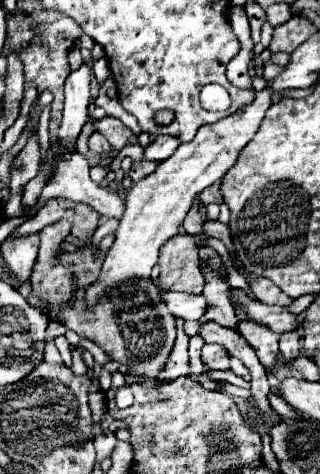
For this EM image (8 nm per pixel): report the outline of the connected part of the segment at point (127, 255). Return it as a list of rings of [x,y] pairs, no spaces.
[[[270,88],[256,92],[256,100],[250,106],[244,106],[236,114],[226,116],[226,118],[218,120],[216,124],[202,126],[202,130],[198,130],[198,134],[192,142],[180,144],[178,150],[174,152],[174,156],[170,156],[166,162],[160,162],[158,168],[150,176],[132,184],[132,188],[126,192],[126,212],[116,230],[116,240],[106,254],[100,278],[86,292],[86,302],[90,306],[94,306],[98,296],[102,292],[108,292],[110,286],[116,286],[118,282],[124,282],[130,278],[148,278],[150,276],[150,270],[158,262],[160,246],[168,238],[172,238],[180,232],[182,220],[186,218],[188,210],[192,208],[192,200],[204,188],[222,180],[222,176],[238,160],[240,150],[254,138],[266,110],[270,108],[270,98],[272,98]]]

